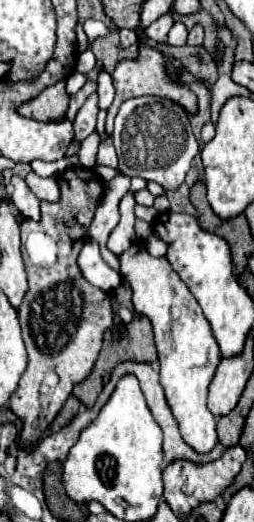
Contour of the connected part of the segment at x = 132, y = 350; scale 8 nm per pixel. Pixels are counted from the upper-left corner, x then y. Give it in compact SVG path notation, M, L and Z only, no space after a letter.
M136 315L132 323L124 325L118 317L114 321L114 327L110 331L106 331L104 335L104 345L102 345L102 351L98 355L98 361L90 373L90 377L76 385L74 387L74 397L78 397L86 407L92 407L96 397L100 395L102 387L108 383L108 377L112 375L112 369L118 365L118 363L124 363L124 361L144 361L144 363L154 363L156 361L156 345L154 345L154 335L152 335L152 325L146 317L142 315Z

